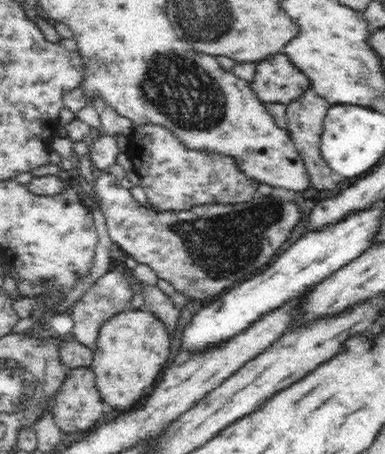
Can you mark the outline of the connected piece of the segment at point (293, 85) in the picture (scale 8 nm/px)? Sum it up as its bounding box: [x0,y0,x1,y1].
[248,52,310,104]

